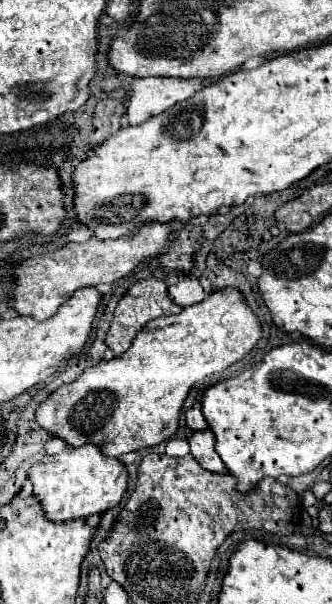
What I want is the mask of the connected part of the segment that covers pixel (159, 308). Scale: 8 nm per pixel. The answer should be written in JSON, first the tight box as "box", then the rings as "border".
{"box":[105,278,183,356],"border":[[[149,278],[149,280],[139,280],[135,282],[129,292],[121,298],[121,302],[117,304],[115,308],[115,316],[113,316],[113,322],[111,322],[111,328],[107,332],[107,338],[105,338],[105,344],[107,348],[113,350],[115,356],[121,356],[133,342],[133,338],[137,336],[137,332],[151,320],[155,318],[161,318],[161,316],[175,316],[179,314],[183,308],[177,306],[169,296],[167,296],[167,286],[157,280],[157,278]]]}

